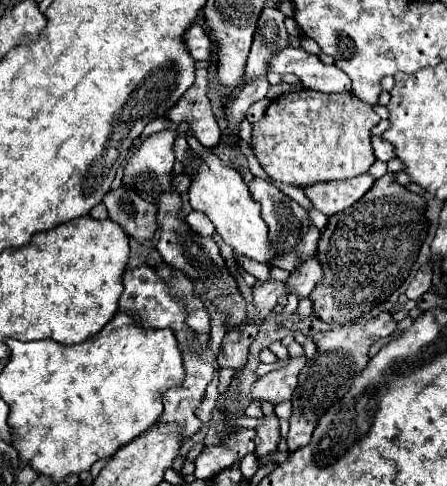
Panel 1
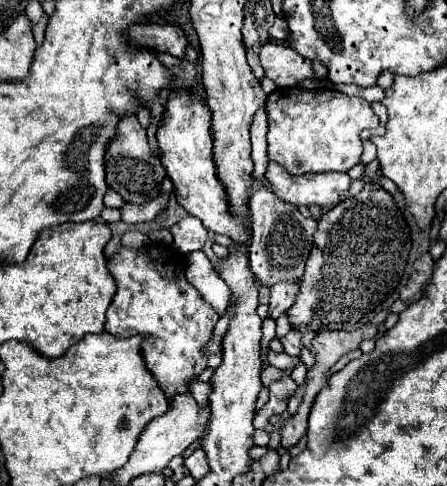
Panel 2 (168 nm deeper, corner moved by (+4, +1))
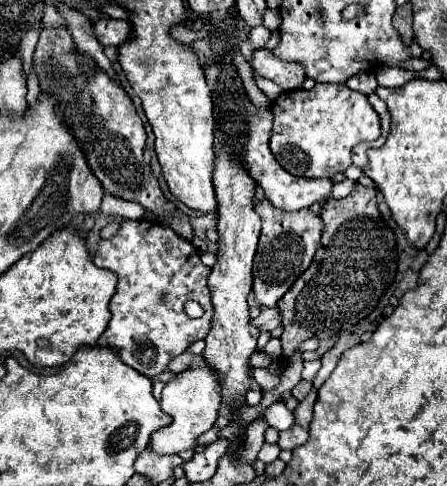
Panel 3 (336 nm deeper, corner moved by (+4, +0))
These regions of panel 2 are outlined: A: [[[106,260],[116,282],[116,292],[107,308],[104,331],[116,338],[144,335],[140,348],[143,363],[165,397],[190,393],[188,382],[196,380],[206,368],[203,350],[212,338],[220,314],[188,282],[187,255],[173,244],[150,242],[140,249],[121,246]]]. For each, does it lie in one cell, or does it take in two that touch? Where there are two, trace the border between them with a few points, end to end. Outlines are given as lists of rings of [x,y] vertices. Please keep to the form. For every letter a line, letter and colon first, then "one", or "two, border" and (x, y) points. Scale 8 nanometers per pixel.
A: one

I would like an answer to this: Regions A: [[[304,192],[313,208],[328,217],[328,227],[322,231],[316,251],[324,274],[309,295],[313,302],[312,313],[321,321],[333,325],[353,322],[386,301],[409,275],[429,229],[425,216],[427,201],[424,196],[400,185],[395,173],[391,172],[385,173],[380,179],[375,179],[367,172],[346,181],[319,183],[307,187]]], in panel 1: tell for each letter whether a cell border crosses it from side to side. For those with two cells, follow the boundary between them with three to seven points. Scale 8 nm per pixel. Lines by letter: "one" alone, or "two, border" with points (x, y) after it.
A: two, border (376, 179), (360, 199), (348, 208), (328, 218)

